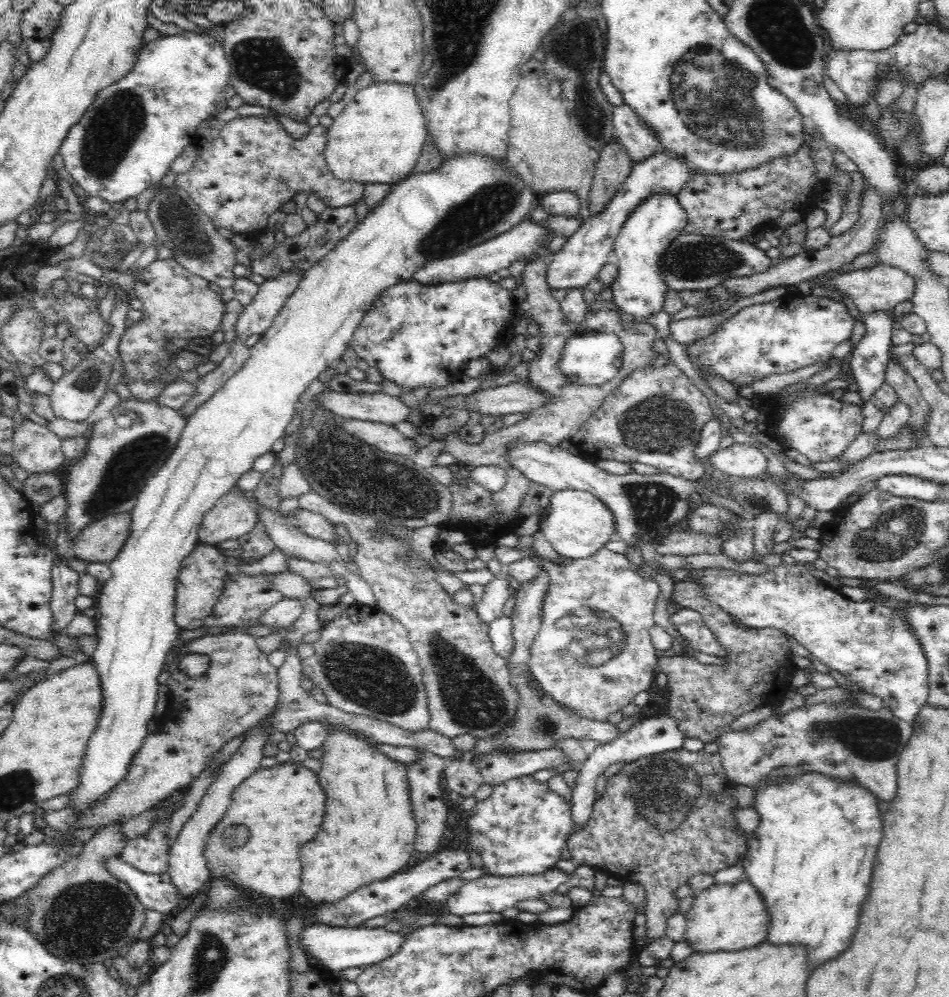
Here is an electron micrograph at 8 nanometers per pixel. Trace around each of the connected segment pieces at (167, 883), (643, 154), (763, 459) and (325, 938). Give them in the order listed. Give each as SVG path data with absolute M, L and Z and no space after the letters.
M119 855L106 856L105 868L119 882L130 887L136 899L147 909L162 915L176 915L184 910L191 900L183 901L170 876L140 872L126 863Z
M624 103L614 107L612 113L615 136L634 162L640 162L663 150L660 137L641 122L639 114L633 108Z
M733 443L729 448L718 450L707 462L710 470L720 470L732 478L752 478L768 472L769 460L758 448Z
M316 924L308 926L302 932L302 947L314 958L322 962L331 975L344 968L363 968L378 961L394 956L402 950L406 936L399 932L390 932L384 928L330 927Z

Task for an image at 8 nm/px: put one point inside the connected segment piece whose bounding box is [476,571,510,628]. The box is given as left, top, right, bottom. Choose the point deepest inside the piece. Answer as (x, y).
(490, 607)

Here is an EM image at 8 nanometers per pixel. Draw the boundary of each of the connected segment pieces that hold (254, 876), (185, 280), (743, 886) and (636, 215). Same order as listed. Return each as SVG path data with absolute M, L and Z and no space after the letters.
M295 762L279 763L273 767L257 770L236 787L232 802L224 814L224 818L210 833L205 857L212 877L226 877L245 889L260 892L267 898L291 898L299 894L300 870L302 864L298 860L300 846L310 842L322 826L326 794L318 784L317 773Z
M174 257L156 259L142 269L134 281L134 294L142 302L143 319L136 326L127 328L119 342L118 350L125 366L124 384L160 376L164 380L173 380L165 367L156 365L158 360L168 362L172 358L172 355L162 351L169 344L167 340L178 337L211 337L220 331L225 302L220 294L208 288L208 281L188 272Z
M744 874L740 883L715 884L696 894L692 909L685 916L685 940L690 943L694 953L750 949L768 941L771 916L762 894L758 893L758 888L754 888L748 876Z
M666 191L644 198L624 220L613 246L619 258L617 262L619 273L611 289L614 294L612 301L616 302L620 313L626 318L644 320L650 314L662 310L664 292L668 288L660 277L658 258L662 256L670 240L683 233L686 224L687 214L678 197Z

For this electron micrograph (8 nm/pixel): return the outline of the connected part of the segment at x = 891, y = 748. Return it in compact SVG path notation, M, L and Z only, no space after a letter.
M816 704L802 706L790 711L780 719L764 720L743 731L722 733L715 742L718 745L721 763L730 782L742 786L754 786L760 778L771 778L774 782L778 776L799 776L800 772L818 772L834 776L838 780L853 780L856 784L872 790L878 800L890 802L896 798L896 768L903 748L910 740L911 726L900 720L890 711L882 708L872 711L860 705Z

